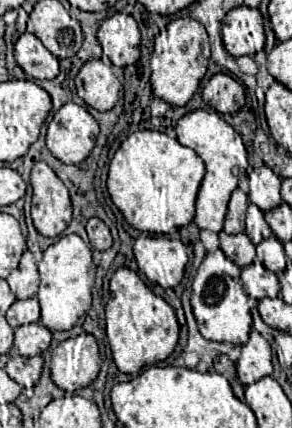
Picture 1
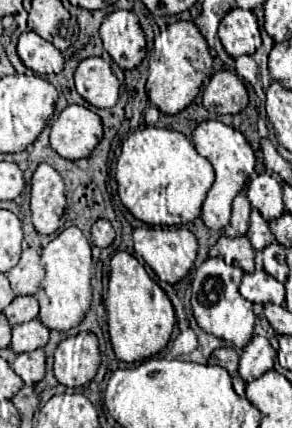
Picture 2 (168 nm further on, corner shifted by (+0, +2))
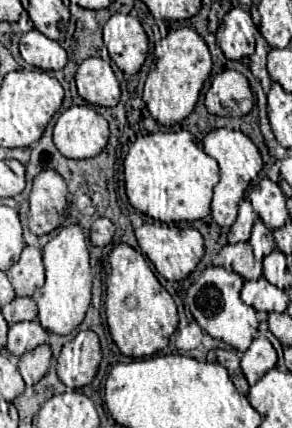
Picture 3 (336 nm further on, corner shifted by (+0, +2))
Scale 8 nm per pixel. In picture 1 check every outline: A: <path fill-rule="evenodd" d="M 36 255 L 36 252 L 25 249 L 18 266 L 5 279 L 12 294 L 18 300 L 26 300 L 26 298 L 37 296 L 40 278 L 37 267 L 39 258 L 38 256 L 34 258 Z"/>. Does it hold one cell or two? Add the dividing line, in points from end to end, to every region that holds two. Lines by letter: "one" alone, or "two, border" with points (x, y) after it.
A: one

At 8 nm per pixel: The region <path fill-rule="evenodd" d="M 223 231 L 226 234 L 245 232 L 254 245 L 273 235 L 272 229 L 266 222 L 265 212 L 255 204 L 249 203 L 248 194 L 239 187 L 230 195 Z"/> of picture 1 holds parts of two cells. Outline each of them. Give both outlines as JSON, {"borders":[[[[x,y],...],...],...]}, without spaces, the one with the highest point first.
{"borders":[[[[239,187],[233,190],[228,201],[223,231],[226,234],[245,232],[245,216],[249,206],[248,194]]],[[[249,203],[245,216],[245,233],[254,245],[260,244],[262,240],[273,235],[272,229],[266,222],[265,212],[252,203]]]]}

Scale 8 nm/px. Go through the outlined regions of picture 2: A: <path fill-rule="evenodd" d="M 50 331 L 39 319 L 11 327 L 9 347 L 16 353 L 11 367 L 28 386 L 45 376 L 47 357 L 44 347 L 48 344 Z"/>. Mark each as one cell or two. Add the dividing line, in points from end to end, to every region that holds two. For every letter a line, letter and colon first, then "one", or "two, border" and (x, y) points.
A: two, border (43, 347), (40, 346), (31, 351), (16, 355)

